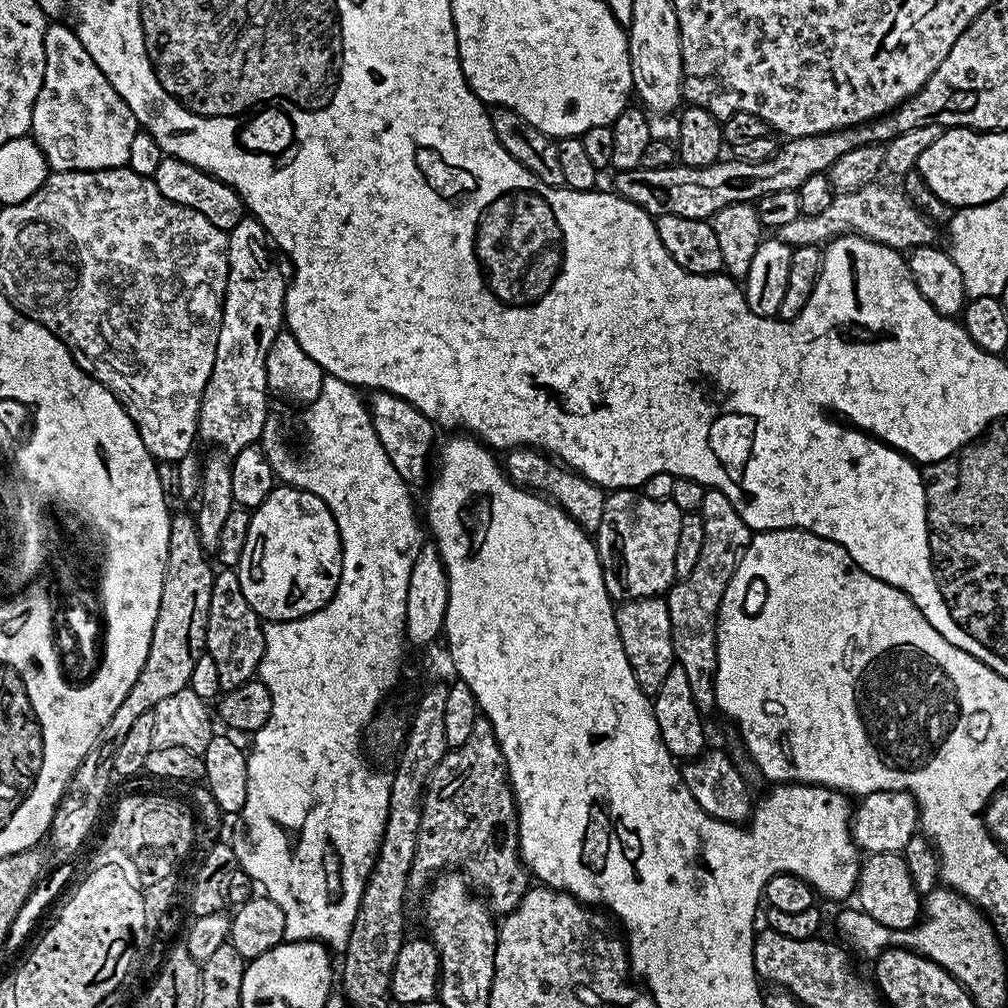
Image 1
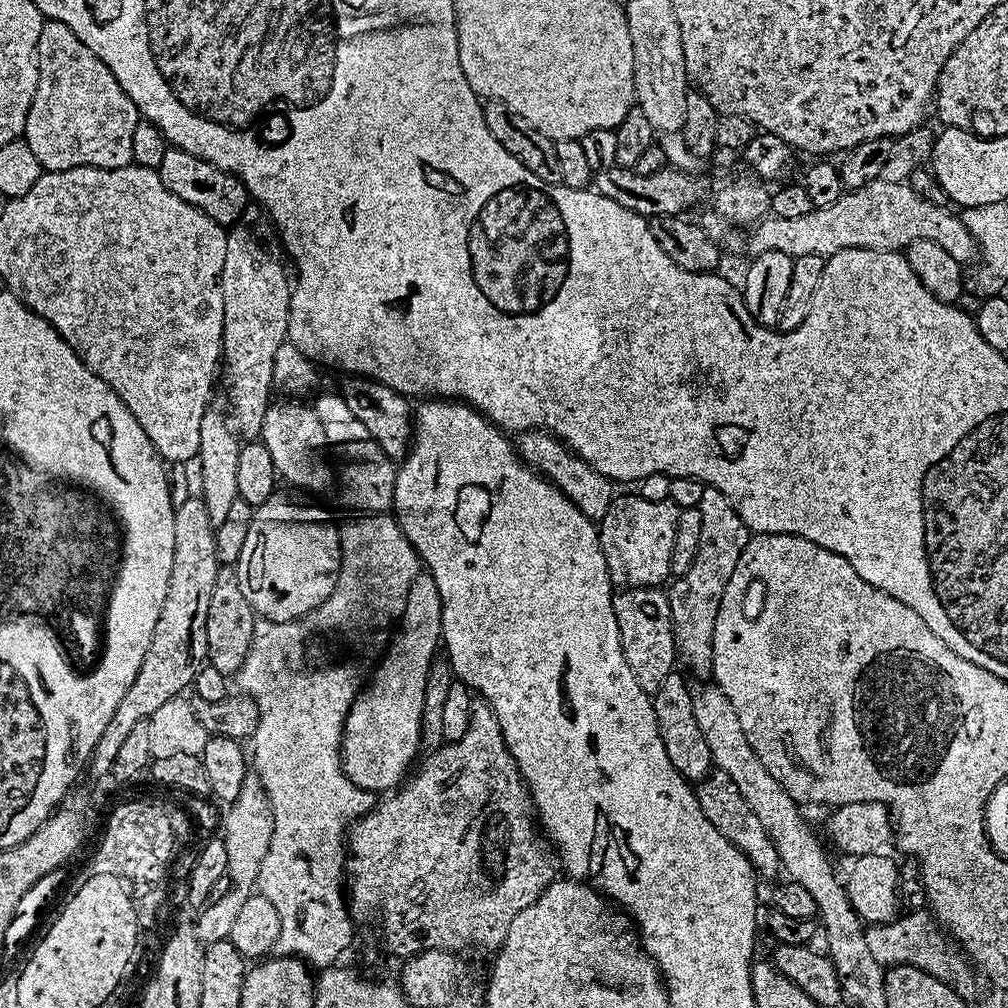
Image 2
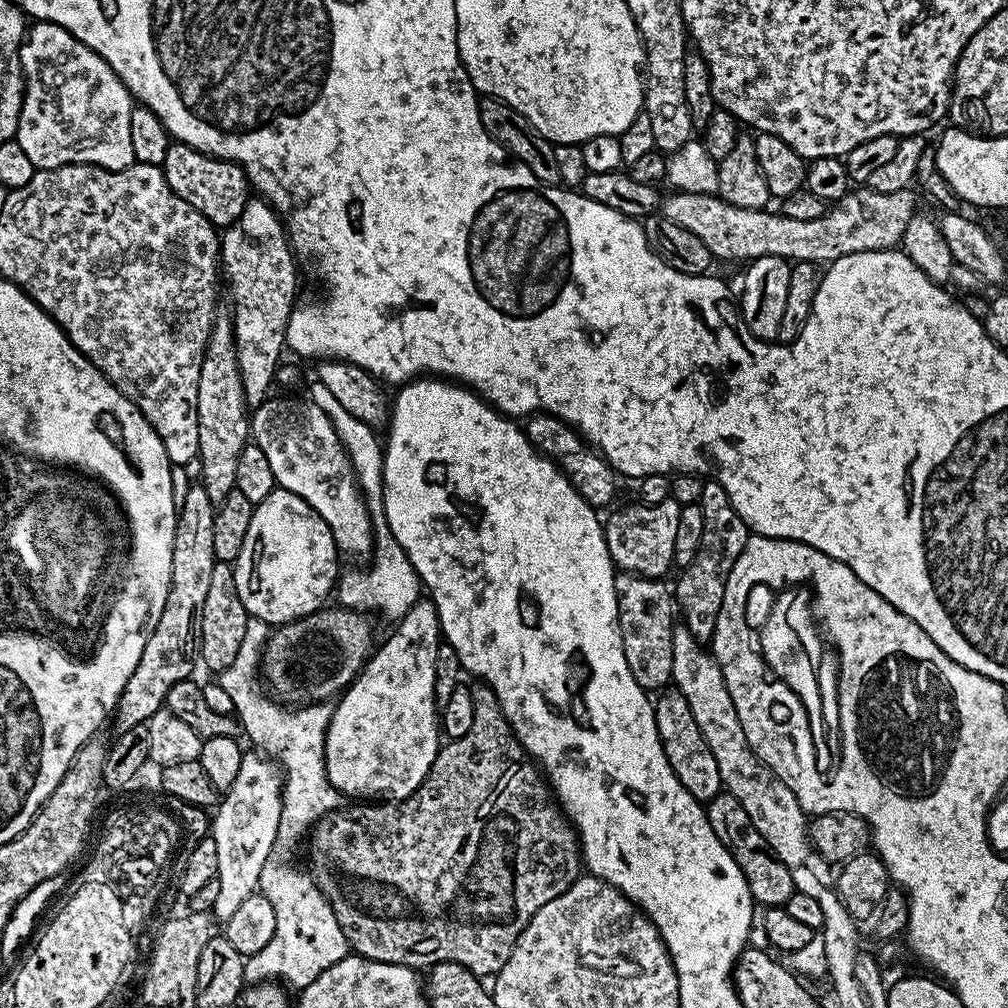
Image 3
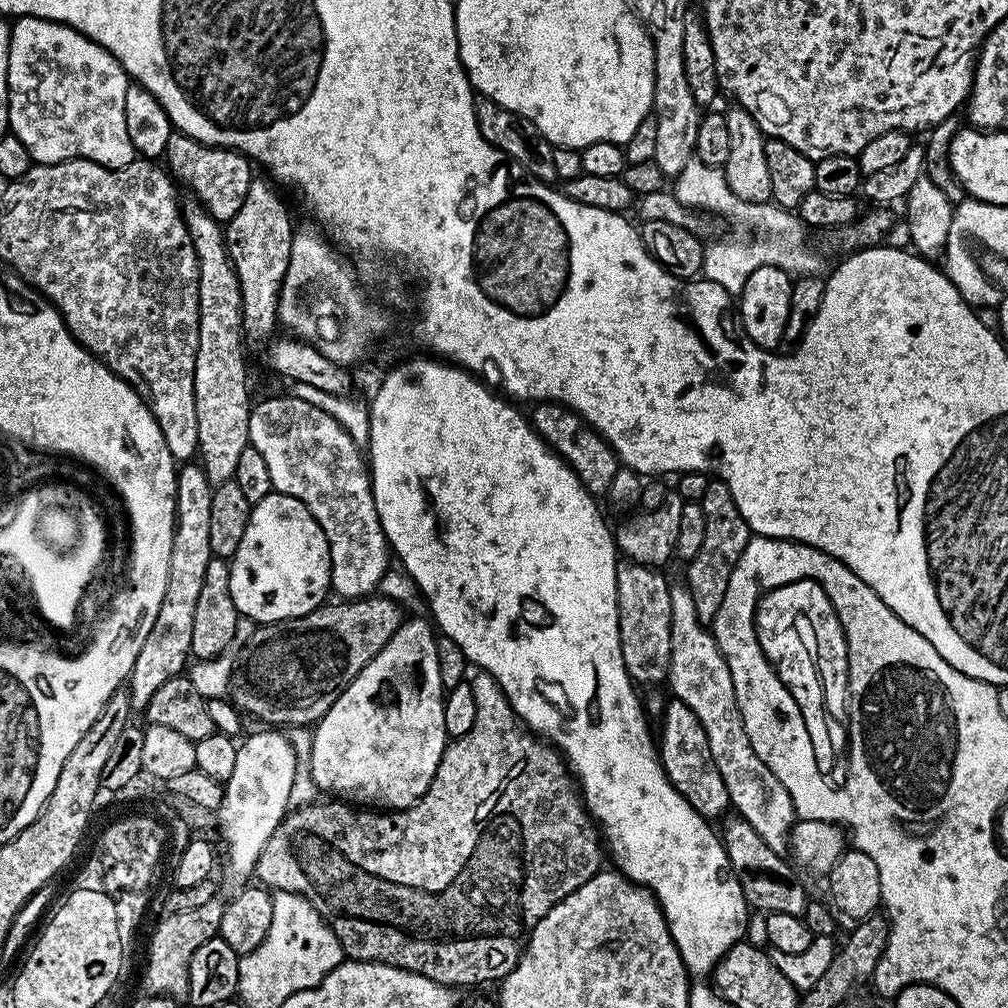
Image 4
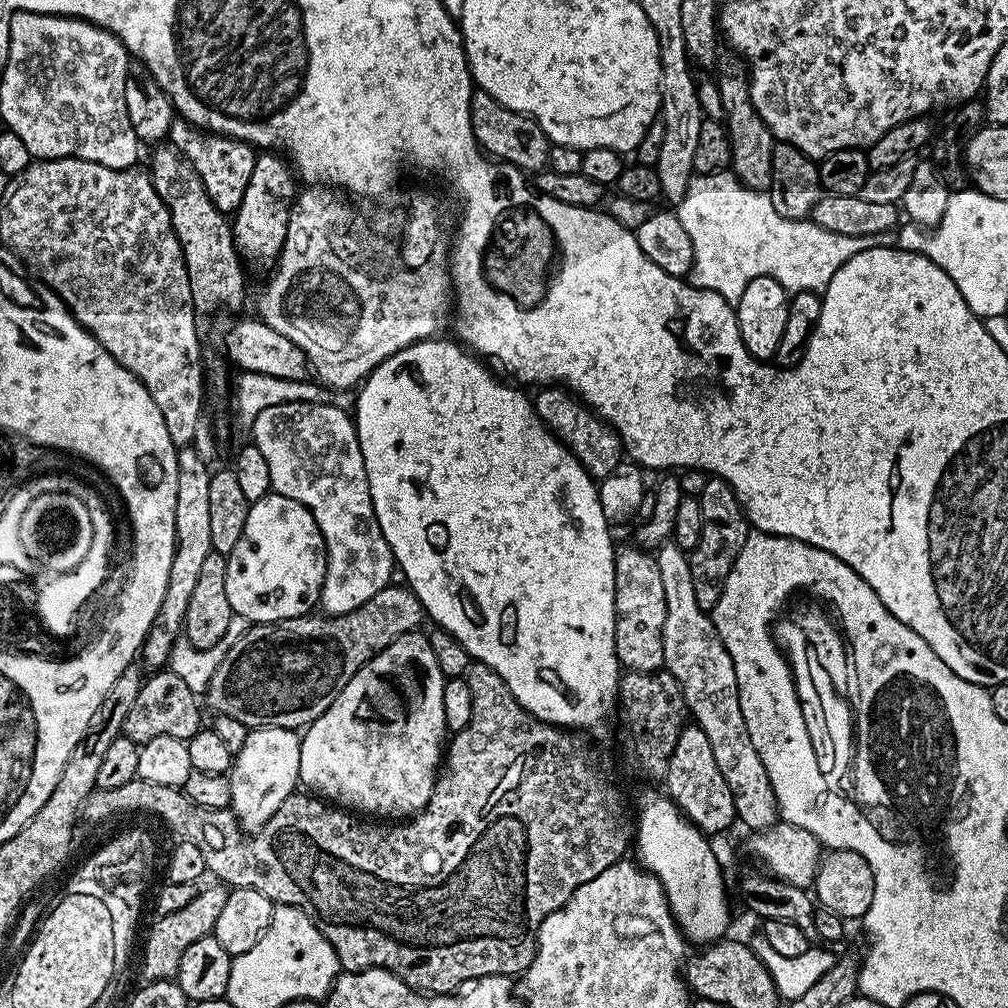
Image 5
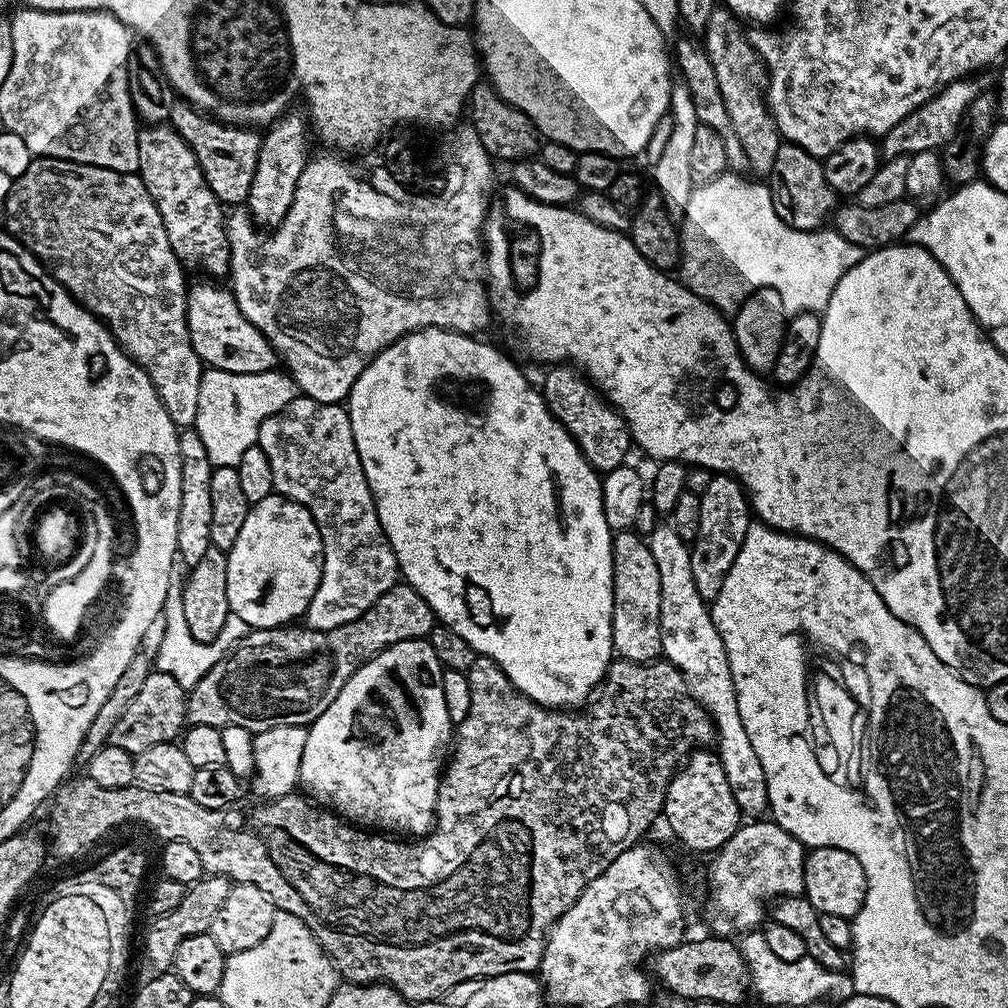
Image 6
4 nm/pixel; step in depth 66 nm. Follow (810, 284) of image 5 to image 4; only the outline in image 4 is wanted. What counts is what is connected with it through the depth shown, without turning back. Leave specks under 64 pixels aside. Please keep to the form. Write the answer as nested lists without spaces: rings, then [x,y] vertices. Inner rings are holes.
[[[691,158],[674,178],[674,184],[679,204],[708,214],[717,212],[720,216],[737,216],[738,219],[745,220],[754,231],[768,232],[753,240],[716,240],[713,244],[709,243],[704,250],[703,279],[722,286],[722,290],[729,294],[739,294],[746,286],[746,278],[750,278],[750,274],[754,274],[758,266],[778,266],[789,274],[812,274],[819,269],[816,268],[820,264],[819,258],[808,249],[808,244],[804,241],[805,229],[801,221],[791,211],[775,203],[751,204],[740,200],[738,194],[734,194],[730,186],[726,186],[723,168],[711,168],[706,166],[706,162]]]

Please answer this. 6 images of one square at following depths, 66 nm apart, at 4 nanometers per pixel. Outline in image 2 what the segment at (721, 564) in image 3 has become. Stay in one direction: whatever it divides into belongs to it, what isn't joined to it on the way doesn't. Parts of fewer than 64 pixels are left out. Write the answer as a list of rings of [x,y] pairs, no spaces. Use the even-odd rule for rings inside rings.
[[[705,486],[699,510],[702,514],[702,534],[698,538],[698,554],[694,554],[690,570],[675,577],[666,591],[679,663],[685,664],[683,667],[689,673],[692,671],[697,681],[708,682],[712,680],[714,666],[714,622],[718,622],[726,582],[730,582],[730,574],[734,574],[734,566],[738,566],[738,558],[742,558],[748,545],[750,529],[734,510],[730,498],[717,488]]]

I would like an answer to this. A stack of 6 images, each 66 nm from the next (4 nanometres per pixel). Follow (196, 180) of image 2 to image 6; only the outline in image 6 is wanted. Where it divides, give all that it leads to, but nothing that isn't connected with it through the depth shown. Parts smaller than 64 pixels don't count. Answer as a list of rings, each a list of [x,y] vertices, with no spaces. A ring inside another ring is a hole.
[[[178,102],[172,107],[170,127],[182,138],[182,142],[186,142],[186,146],[190,146],[190,150],[194,150],[194,158],[198,158],[198,166],[202,166],[202,174],[220,203],[225,206],[243,205],[250,194],[250,182],[254,182],[261,133],[248,126],[224,124],[215,116],[209,116],[207,112],[201,112],[199,108],[195,108],[194,105],[187,102]]]

